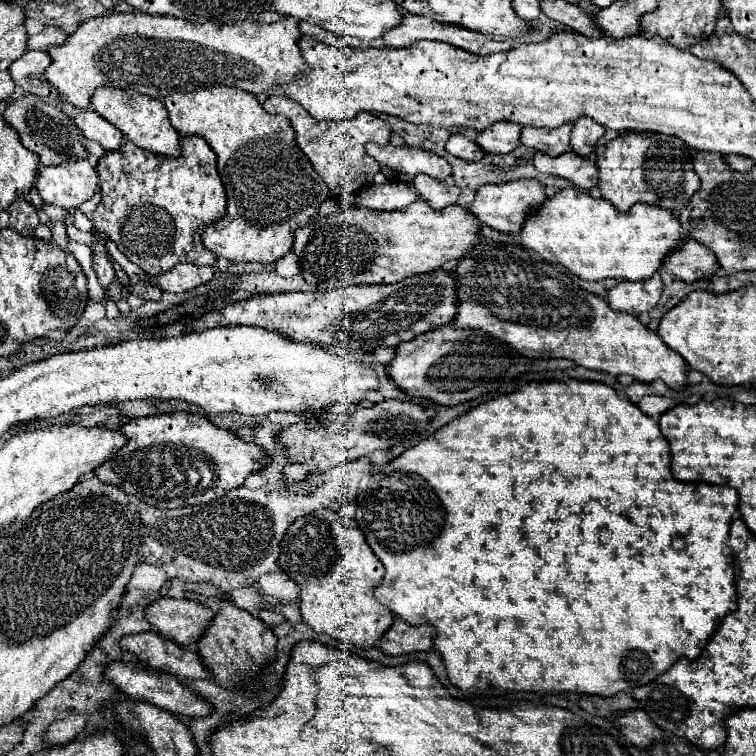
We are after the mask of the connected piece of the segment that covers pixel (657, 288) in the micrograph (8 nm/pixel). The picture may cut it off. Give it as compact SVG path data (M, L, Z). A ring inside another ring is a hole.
M656 272L650 280L644 282L620 282L608 292L608 304L616 312L628 312L628 314L642 314L650 312L662 294L662 278Z

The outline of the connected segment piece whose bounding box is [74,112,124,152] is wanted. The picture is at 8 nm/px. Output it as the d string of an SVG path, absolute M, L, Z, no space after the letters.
M80 112L74 118L74 124L80 128L84 138L98 142L106 152L120 150L122 146L122 132L114 128L110 122L100 118L96 112Z

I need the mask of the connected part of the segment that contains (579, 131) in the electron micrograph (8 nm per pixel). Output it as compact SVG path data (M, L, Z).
M580 118L572 128L572 150L584 158L594 154L596 142L604 136L606 128L596 124L592 118Z

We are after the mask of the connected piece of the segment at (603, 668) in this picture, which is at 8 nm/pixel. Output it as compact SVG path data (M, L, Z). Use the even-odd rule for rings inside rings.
M578 380L566 384L530 382L510 396L482 402L440 428L434 436L400 454L362 486L356 498L356 524L386 568L386 576L374 594L404 622L412 626L430 624L436 628L438 634L434 644L446 664L448 678L452 686L460 688L466 696L489 695L489 691L485 691L487 688L498 690L500 694L578 692L602 698L616 696L618 692L632 692L634 688L656 680L680 658L698 658L724 616L736 610L734 558L728 544L728 532L738 508L738 492L728 486L678 482L673 478L670 465L669 444L658 424L642 414L630 400L620 400L606 384ZM676 534L686 542L686 548L680 552L672 548L672 538Z

